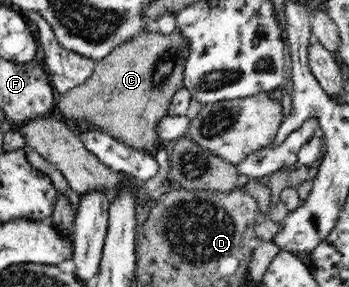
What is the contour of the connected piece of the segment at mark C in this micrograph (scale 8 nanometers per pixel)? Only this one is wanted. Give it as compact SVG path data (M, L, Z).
M156 27L127 41L97 60L92 75L83 84L61 95L55 113L74 118L84 128L97 128L129 148L154 154L163 145L155 128L168 114L177 89L184 87L189 43L178 28L171 34L161 34Z

